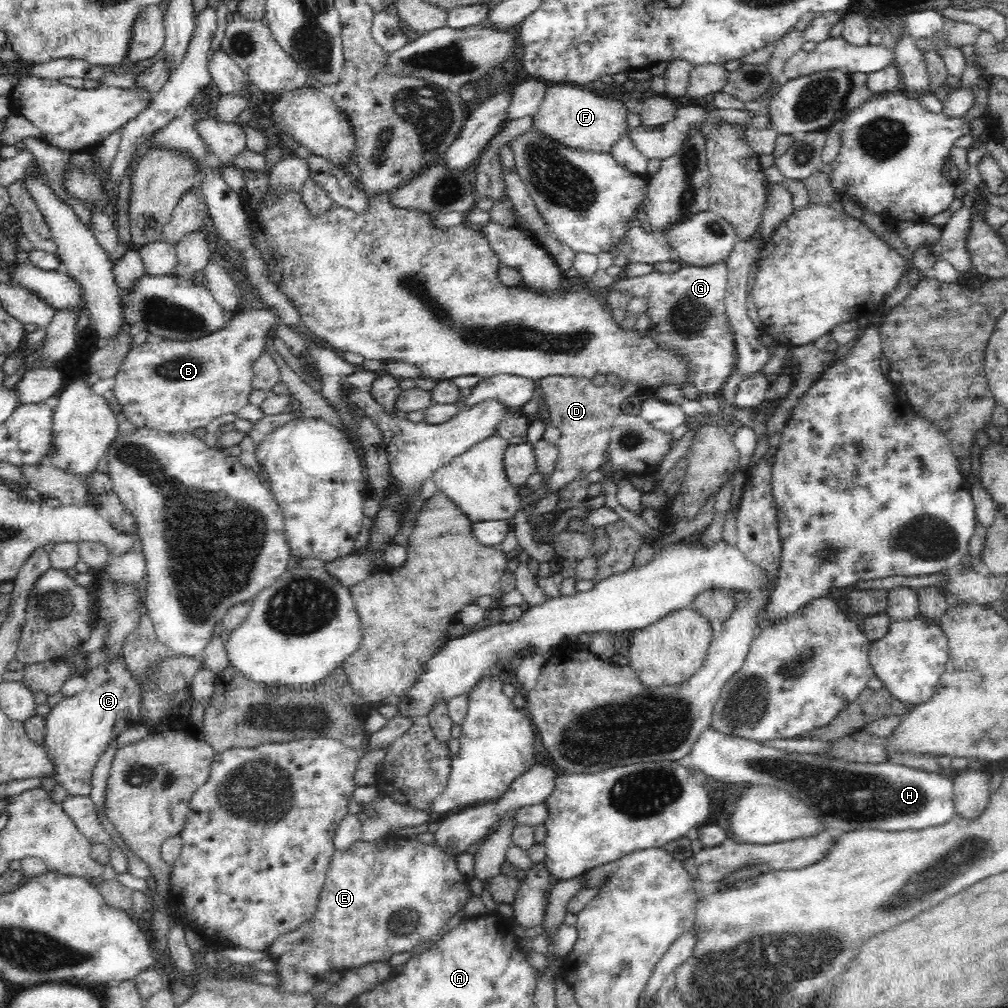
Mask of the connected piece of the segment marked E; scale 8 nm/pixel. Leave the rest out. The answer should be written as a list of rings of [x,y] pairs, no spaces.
[[[389,835],[387,838],[378,842],[364,842],[360,839],[348,848],[348,850],[340,851],[336,849],[334,855],[331,856],[330,870],[327,872],[326,882],[323,884],[323,892],[319,896],[318,907],[316,907],[314,916],[295,931],[288,932],[288,934],[276,939],[265,950],[265,958],[272,960],[276,965],[275,970],[277,971],[274,971],[274,974],[280,978],[280,981],[276,982],[276,984],[280,989],[286,989],[286,991],[311,992],[313,986],[322,981],[326,974],[332,971],[340,970],[344,972],[352,968],[358,968],[360,965],[388,961],[393,954],[411,951],[414,946],[418,946],[422,942],[430,942],[458,910],[465,908],[465,904],[470,898],[469,880],[470,875],[466,875],[466,873],[460,871],[457,867],[456,859],[452,855],[446,854],[437,844],[432,846],[431,844],[420,842],[416,838],[402,838]]]

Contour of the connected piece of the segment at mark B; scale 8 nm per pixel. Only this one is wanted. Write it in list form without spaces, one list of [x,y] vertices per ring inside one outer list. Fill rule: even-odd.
[[[268,306],[263,309],[254,309],[251,311],[238,310],[231,312],[230,315],[231,317],[224,328],[217,329],[216,332],[209,333],[206,336],[192,337],[188,340],[176,340],[175,338],[168,337],[151,339],[130,350],[128,356],[126,356],[126,360],[124,360],[124,363],[122,363],[122,366],[120,366],[118,372],[115,374],[116,382],[112,388],[114,398],[122,406],[120,410],[122,412],[122,419],[129,420],[136,428],[163,429],[164,432],[194,432],[197,428],[206,428],[208,422],[214,420],[214,418],[224,416],[224,414],[237,414],[242,406],[246,406],[249,403],[249,396],[253,389],[253,362],[258,360],[262,354],[268,353],[269,349],[274,348],[272,344],[276,344],[276,329],[279,325],[280,315],[278,315],[276,310]]]

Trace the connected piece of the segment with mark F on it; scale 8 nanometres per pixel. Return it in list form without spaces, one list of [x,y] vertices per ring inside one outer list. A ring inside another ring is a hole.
[[[566,82],[549,85],[543,104],[540,104],[539,110],[532,116],[532,121],[544,137],[552,138],[558,145],[568,146],[570,149],[611,153],[614,144],[628,134],[628,114],[628,109],[620,100],[604,98]]]

